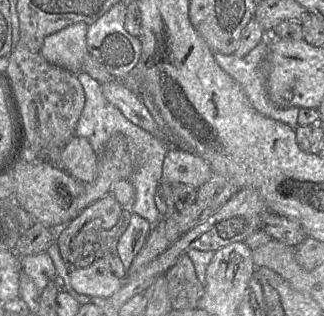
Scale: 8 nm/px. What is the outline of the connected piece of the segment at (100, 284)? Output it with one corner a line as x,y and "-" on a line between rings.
105,258
97,259
86,268
71,268
70,286
78,294
89,297
110,298
117,292
123,281
116,277

